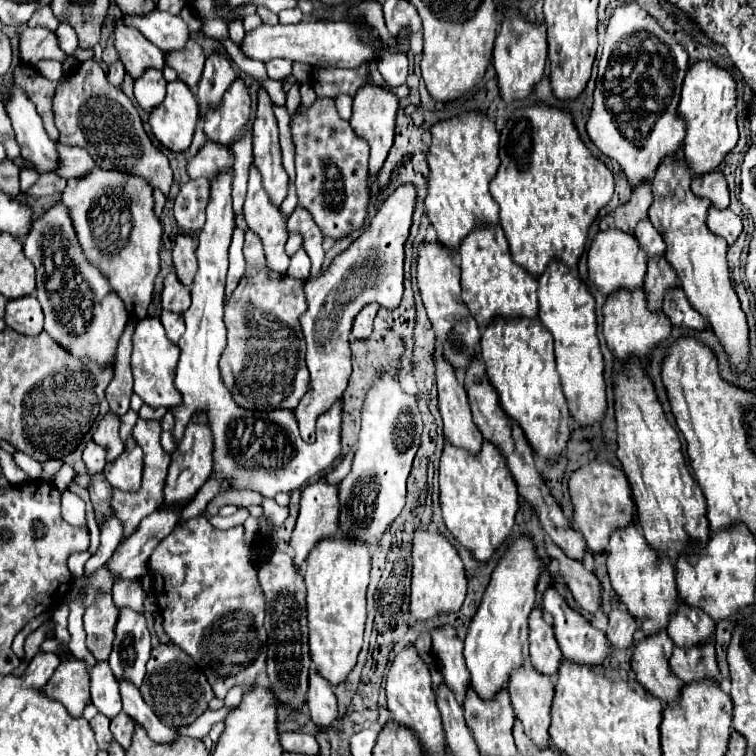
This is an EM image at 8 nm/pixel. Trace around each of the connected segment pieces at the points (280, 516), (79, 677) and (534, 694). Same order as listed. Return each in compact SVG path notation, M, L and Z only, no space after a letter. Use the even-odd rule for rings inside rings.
M264 498L262 507L271 523L277 527L280 527L289 515L288 507L279 506L274 499Z
M75 657L67 663L63 661L43 687L43 693L53 701L63 703L71 717L81 717L89 699L89 675L85 671L85 663Z
M523 667L511 675L507 691L515 717L523 723L527 737L539 745L539 749L549 749L553 681L531 667Z

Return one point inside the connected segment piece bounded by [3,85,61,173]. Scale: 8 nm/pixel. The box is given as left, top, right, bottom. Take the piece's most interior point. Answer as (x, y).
(37, 148)

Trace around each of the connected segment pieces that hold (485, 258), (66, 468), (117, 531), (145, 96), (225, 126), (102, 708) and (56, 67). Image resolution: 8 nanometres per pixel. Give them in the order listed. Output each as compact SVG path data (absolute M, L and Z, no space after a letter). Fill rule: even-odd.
M481 227L467 235L459 247L463 301L479 327L487 327L495 317L537 317L537 279L513 263L501 227Z
M63 464L63 466L55 473L53 477L53 484L60 492L63 492L67 490L68 484L73 481L74 477L74 469L68 464Z
M96 517L100 528L100 545L97 552L85 564L84 577L90 577L104 566L123 537L123 523L116 517Z
M147 69L143 77L135 79L135 99L145 109L151 111L157 107L165 97L165 77L161 69Z
M241 79L233 81L231 89L227 89L223 105L219 109L211 109L205 119L205 133L211 141L221 145L231 145L235 137L245 129L251 115L251 97Z
M95 665L91 671L91 701L105 717L113 719L121 711L121 697L119 697L119 683L111 673L109 665Z
M39 61L37 69L47 79L59 79L61 77L61 61Z

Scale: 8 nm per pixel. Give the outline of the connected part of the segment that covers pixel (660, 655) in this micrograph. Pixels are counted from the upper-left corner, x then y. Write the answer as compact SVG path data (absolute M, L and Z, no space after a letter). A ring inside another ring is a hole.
M663 631L659 637L643 637L635 641L631 661L637 681L665 705L679 701L683 689L683 681L679 681L669 669L671 651L671 639L667 637L667 631Z

